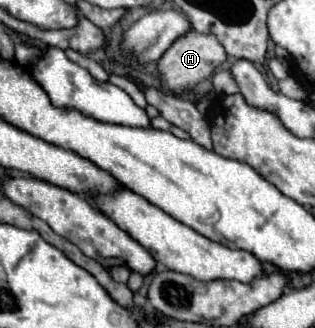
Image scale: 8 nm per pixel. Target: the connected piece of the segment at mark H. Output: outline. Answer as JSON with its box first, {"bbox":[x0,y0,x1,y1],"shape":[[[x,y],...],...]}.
{"bbox":[159,28,227,92],"shape":[[[191,28],[191,32],[187,32],[187,36],[181,36],[179,40],[175,40],[175,44],[171,44],[171,48],[161,56],[159,76],[161,76],[161,82],[169,90],[189,92],[191,88],[195,88],[195,84],[199,84],[201,80],[211,76],[215,72],[215,68],[219,68],[225,60],[227,60],[227,52],[223,52],[223,44],[219,44],[219,40],[215,40],[215,36],[201,34]]]}

